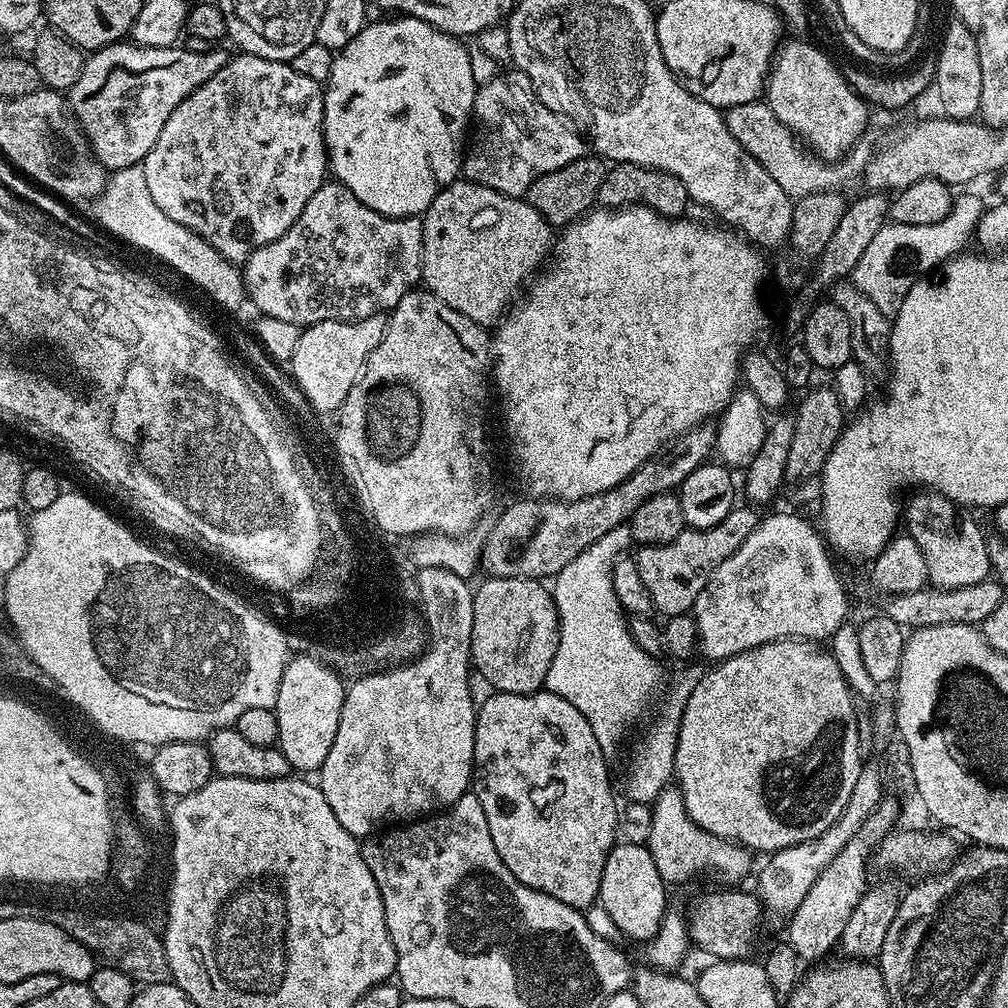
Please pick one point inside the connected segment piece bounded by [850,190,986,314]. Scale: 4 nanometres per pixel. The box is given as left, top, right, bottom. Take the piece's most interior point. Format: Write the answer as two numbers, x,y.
899,254

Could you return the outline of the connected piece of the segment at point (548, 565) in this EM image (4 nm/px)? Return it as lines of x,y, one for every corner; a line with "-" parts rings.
705,422
696,428
691,428
689,432
683,432
681,436
676,437
671,444
667,445
666,450
661,451
655,456
651,456
646,463
638,466
630,478
623,480
617,488
611,488
609,492
587,496
581,500
554,500
551,498
527,498
520,500
517,504
512,504
496,520
496,525
488,532
488,537
484,540
484,548
479,549
480,562
479,567
485,568
489,577
505,576
506,578
524,578
543,581
546,577
554,578
586,546
594,546
602,534
614,530
614,526
631,520
634,510
642,506
642,502
654,498
663,492
675,493
682,482
686,482
686,477
698,466
705,463
713,455
716,447
716,428
711,423

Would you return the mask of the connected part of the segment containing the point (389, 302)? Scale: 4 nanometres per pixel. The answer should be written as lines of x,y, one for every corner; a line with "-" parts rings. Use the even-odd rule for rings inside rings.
325,182
321,188
314,190
314,198
310,198
310,202
306,202
306,210
302,210
302,214
298,214
294,226
290,226
290,230
286,230
286,234
282,234
282,238
278,238
261,248
255,248
248,255
242,265
244,291
247,299
257,308
257,313
260,316
278,318
281,322
294,322
301,326
326,322
327,320
347,320
349,322
365,320
368,316
391,313
392,309
398,306
400,299
421,283
420,267
422,266
422,250
424,249
422,246
423,225
424,221
420,216
391,217
378,214
374,210
370,210
370,206
358,202
358,198
354,198
354,194
344,184

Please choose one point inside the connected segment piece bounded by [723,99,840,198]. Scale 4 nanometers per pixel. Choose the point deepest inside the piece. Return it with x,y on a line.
799,171

